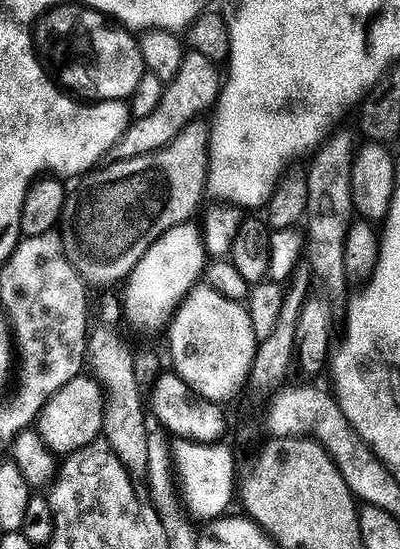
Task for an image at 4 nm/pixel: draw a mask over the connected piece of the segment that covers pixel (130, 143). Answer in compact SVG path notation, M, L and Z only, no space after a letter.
M194 52L184 53L181 72L172 82L166 83L163 99L157 112L149 118L142 118L128 126L123 138L112 148L109 155L112 163L135 162L141 156L157 152L161 148L171 146L179 134L187 126L192 125L207 109L214 107L225 85L224 75L219 75L220 67L213 60L205 60L205 56Z

